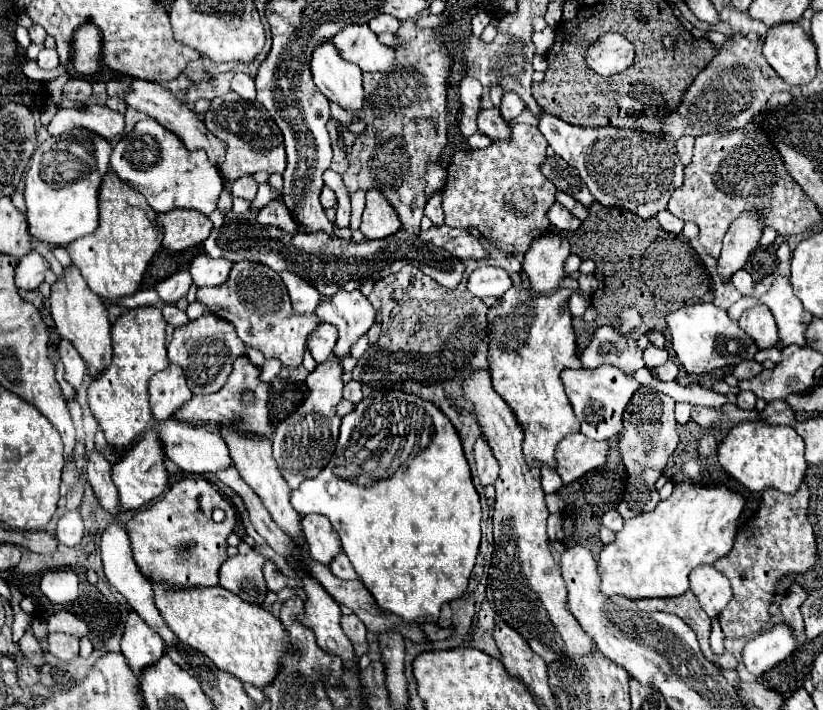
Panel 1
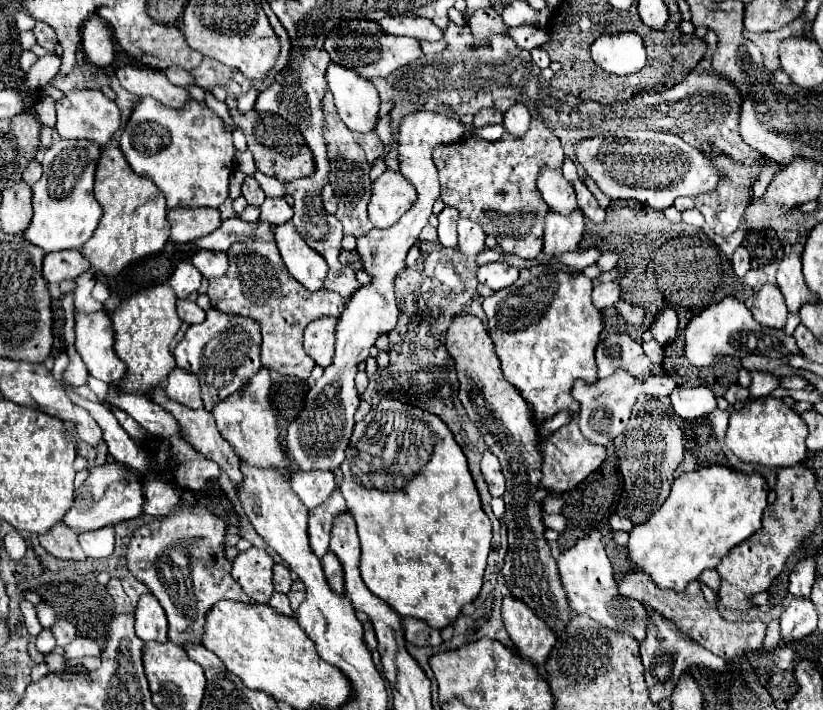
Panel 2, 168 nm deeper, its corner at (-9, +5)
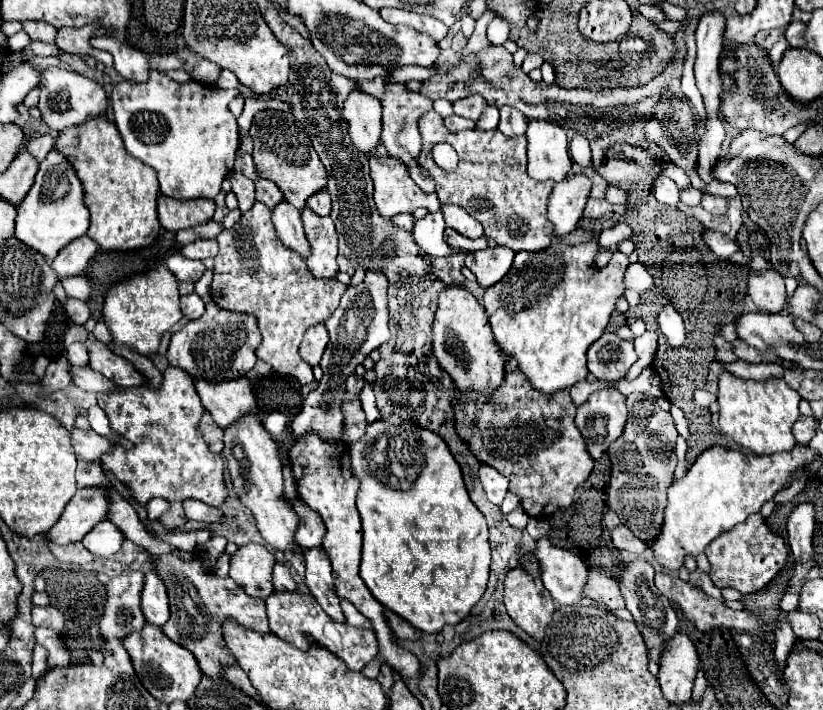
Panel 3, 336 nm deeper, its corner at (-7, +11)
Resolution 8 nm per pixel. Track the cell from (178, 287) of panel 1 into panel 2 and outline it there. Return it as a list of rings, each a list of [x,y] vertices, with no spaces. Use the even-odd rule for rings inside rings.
[[[180,262],[174,270],[174,274],[170,276],[168,284],[178,298],[186,298],[188,294],[192,294],[200,288],[200,280],[202,280],[202,274],[190,262]]]

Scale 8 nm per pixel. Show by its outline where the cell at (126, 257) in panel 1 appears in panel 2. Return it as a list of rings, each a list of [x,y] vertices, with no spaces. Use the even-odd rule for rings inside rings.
[[[114,140],[104,146],[104,154],[100,156],[96,168],[94,196],[102,206],[104,214],[98,228],[80,252],[84,254],[84,258],[88,258],[90,266],[96,272],[114,278],[142,256],[156,254],[164,248],[170,238],[164,196],[150,180],[132,174],[132,168],[128,166],[126,158],[122,156],[122,150],[118,148],[118,142]]]

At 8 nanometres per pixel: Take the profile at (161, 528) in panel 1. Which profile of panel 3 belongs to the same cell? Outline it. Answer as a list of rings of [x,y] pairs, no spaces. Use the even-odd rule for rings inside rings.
[[[182,552],[182,554],[166,554],[156,560],[156,572],[166,582],[168,588],[168,600],[170,600],[170,620],[162,626],[164,634],[190,650],[204,676],[224,680],[222,668],[228,668],[230,664],[236,664],[234,656],[228,652],[224,636],[222,636],[222,624],[226,620],[234,620],[236,624],[246,624],[246,628],[256,630],[260,634],[268,632],[268,618],[266,618],[266,606],[264,600],[248,596],[230,576],[218,578],[210,572],[202,570],[202,556],[200,552]]]

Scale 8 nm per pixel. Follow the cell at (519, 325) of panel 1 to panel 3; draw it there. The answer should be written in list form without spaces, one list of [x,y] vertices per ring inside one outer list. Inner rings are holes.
[[[590,240],[584,244],[566,244],[556,242],[538,252],[518,252],[514,256],[510,272],[486,288],[484,292],[484,308],[490,318],[490,326],[494,330],[496,342],[506,356],[514,356],[518,360],[520,370],[532,382],[536,390],[542,394],[554,394],[558,390],[566,390],[576,382],[584,380],[588,374],[586,368],[586,350],[592,342],[596,342],[610,320],[610,314],[616,308],[616,300],[624,294],[624,270],[630,264],[628,256],[616,252],[606,268],[594,266],[594,256],[598,254],[598,240]]]

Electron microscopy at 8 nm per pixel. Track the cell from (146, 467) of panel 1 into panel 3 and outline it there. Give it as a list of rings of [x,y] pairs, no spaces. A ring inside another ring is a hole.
[[[100,488],[78,490],[64,508],[60,520],[46,532],[46,540],[54,544],[80,542],[108,512],[108,494]]]

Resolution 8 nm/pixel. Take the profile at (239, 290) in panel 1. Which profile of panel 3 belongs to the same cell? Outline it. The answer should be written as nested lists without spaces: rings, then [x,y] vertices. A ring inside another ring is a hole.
[[[256,202],[242,214],[234,228],[220,232],[220,250],[214,258],[212,298],[220,308],[254,314],[262,332],[256,356],[268,362],[276,372],[294,376],[300,384],[310,384],[314,382],[312,366],[300,358],[298,346],[310,326],[324,322],[326,316],[338,308],[346,286],[334,278],[314,278],[306,262],[278,240],[270,214],[272,210],[266,208],[266,204]]]

